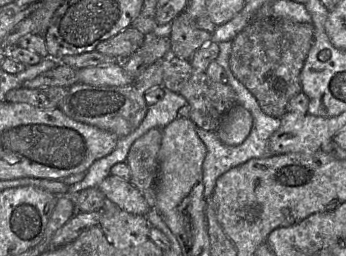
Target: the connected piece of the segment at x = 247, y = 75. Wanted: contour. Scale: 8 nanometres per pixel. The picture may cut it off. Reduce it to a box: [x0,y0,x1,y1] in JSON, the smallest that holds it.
[230,16,313,118]

